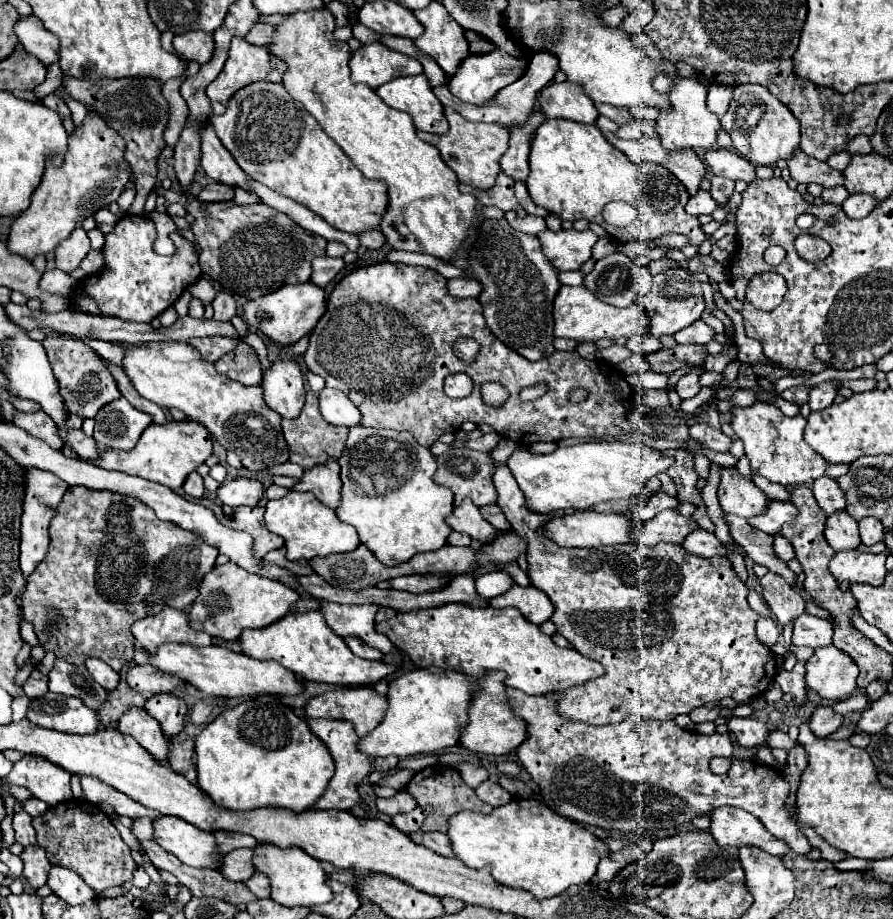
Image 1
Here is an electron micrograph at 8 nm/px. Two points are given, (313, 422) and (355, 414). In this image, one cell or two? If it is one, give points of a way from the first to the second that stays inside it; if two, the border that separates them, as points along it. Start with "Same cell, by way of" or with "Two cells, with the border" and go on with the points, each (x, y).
Two cells, with the border (318, 395), (319, 409), (321, 415), (323, 416), (323, 419), (325, 419), (325, 421), (327, 421), (329, 425), (350, 428)

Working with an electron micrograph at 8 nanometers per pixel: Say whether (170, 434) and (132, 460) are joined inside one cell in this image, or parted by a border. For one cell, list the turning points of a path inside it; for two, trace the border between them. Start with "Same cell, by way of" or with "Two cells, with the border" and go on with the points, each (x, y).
Same cell, by way of (154, 450)

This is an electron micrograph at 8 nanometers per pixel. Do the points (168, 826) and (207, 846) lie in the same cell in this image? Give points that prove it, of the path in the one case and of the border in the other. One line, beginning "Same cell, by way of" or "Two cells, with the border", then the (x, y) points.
Same cell, by way of (168, 827)

